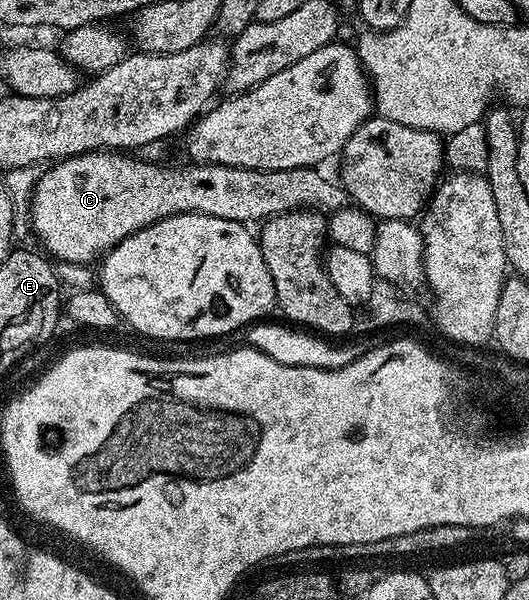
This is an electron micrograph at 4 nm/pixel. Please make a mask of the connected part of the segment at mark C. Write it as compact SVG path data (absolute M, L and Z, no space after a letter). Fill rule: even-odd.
M109 149L84 151L81 155L58 158L46 166L49 168L45 167L40 172L30 205L32 234L41 238L42 245L46 247L44 250L54 260L92 264L93 258L96 260L139 228L184 211L198 211L211 217L223 217L227 221L253 225L253 222L256 224L270 219L272 215L282 215L285 211L316 209L322 213L332 213L347 203L346 190L342 184L337 181L332 183L317 167L256 171L192 161L185 161L182 167L164 167L161 163L148 163L145 159L132 159L129 155L132 154L114 153Z

